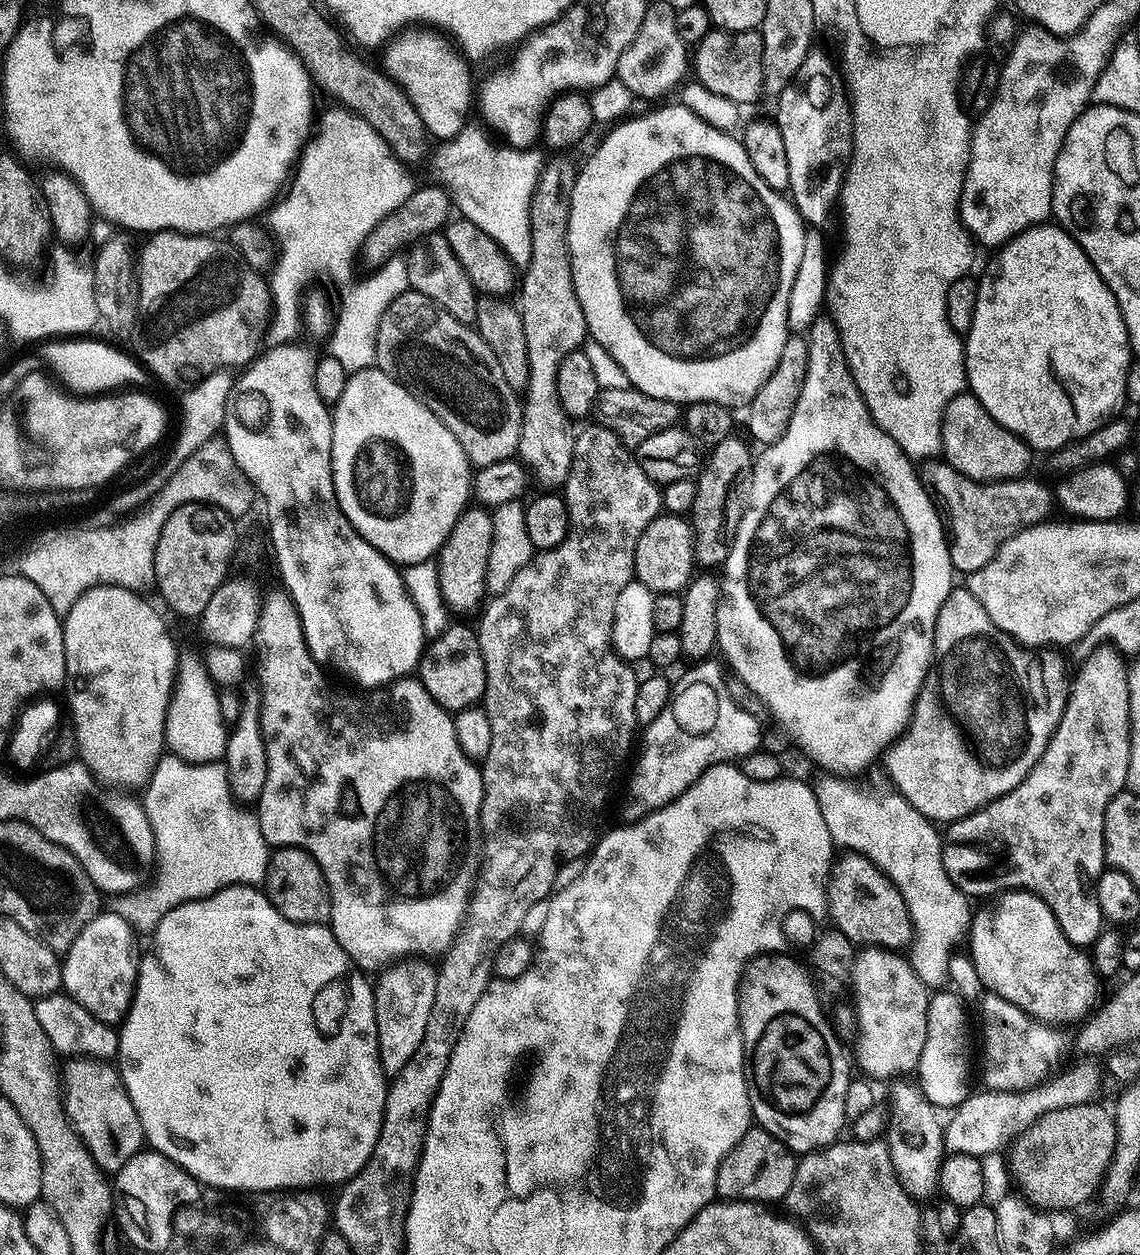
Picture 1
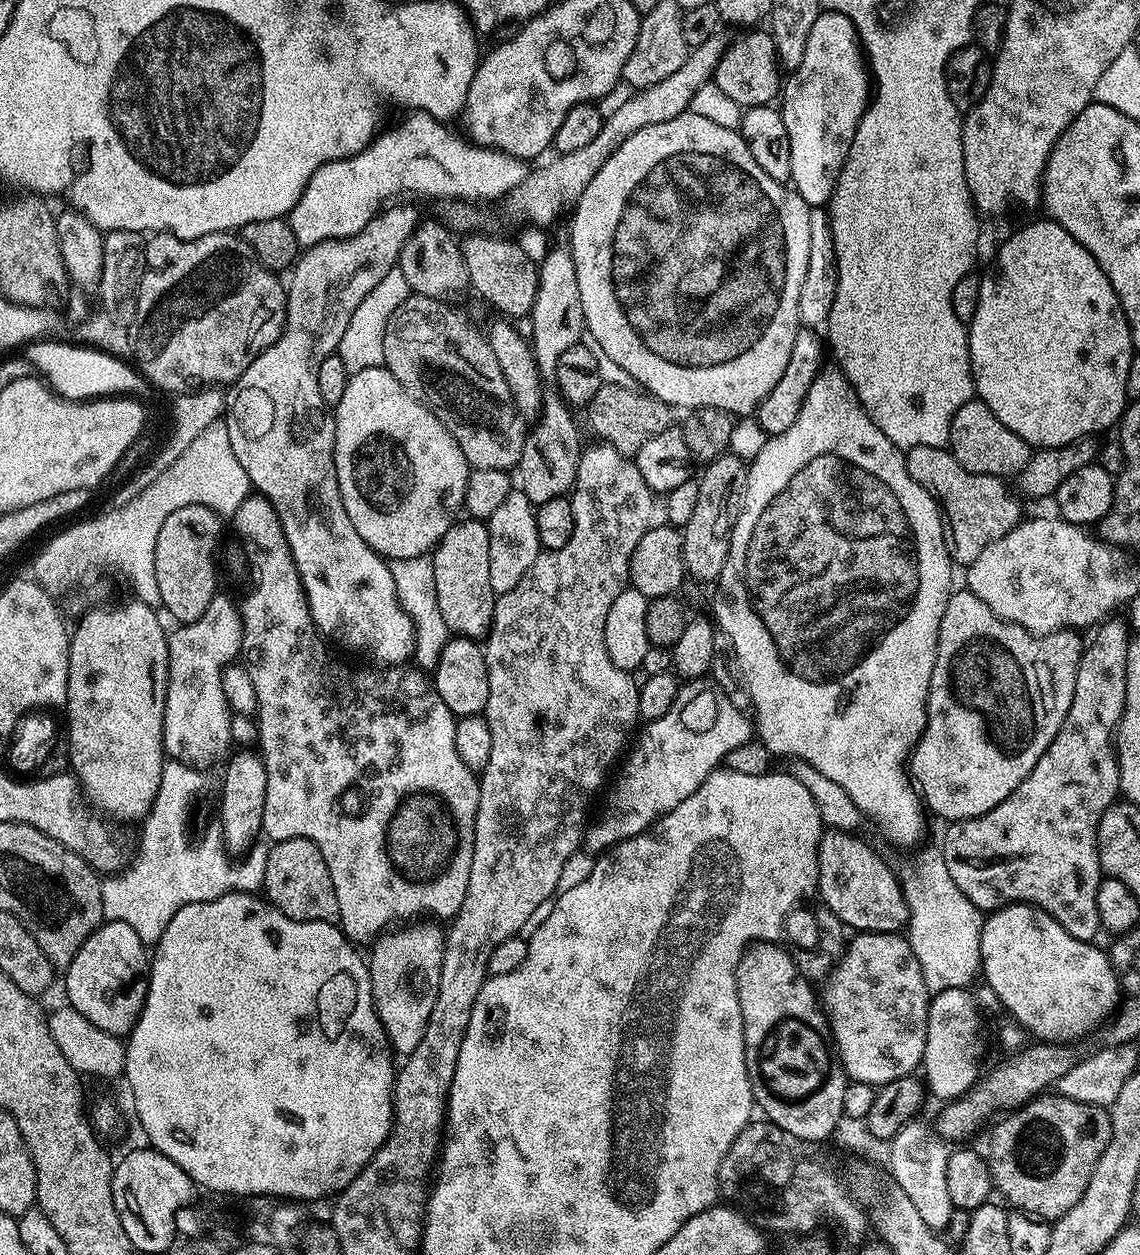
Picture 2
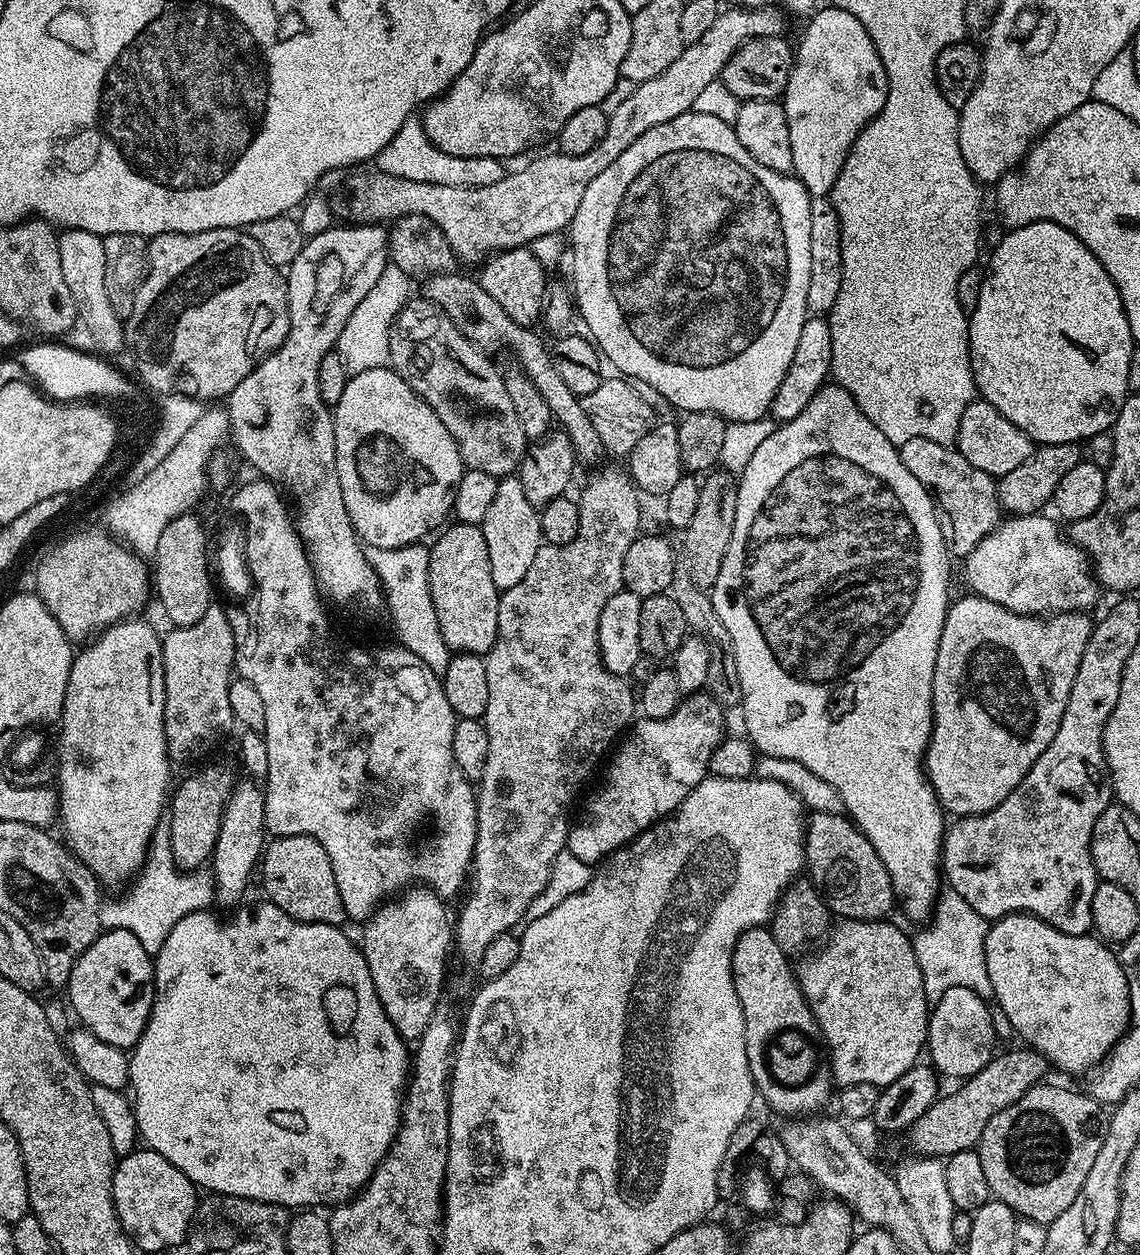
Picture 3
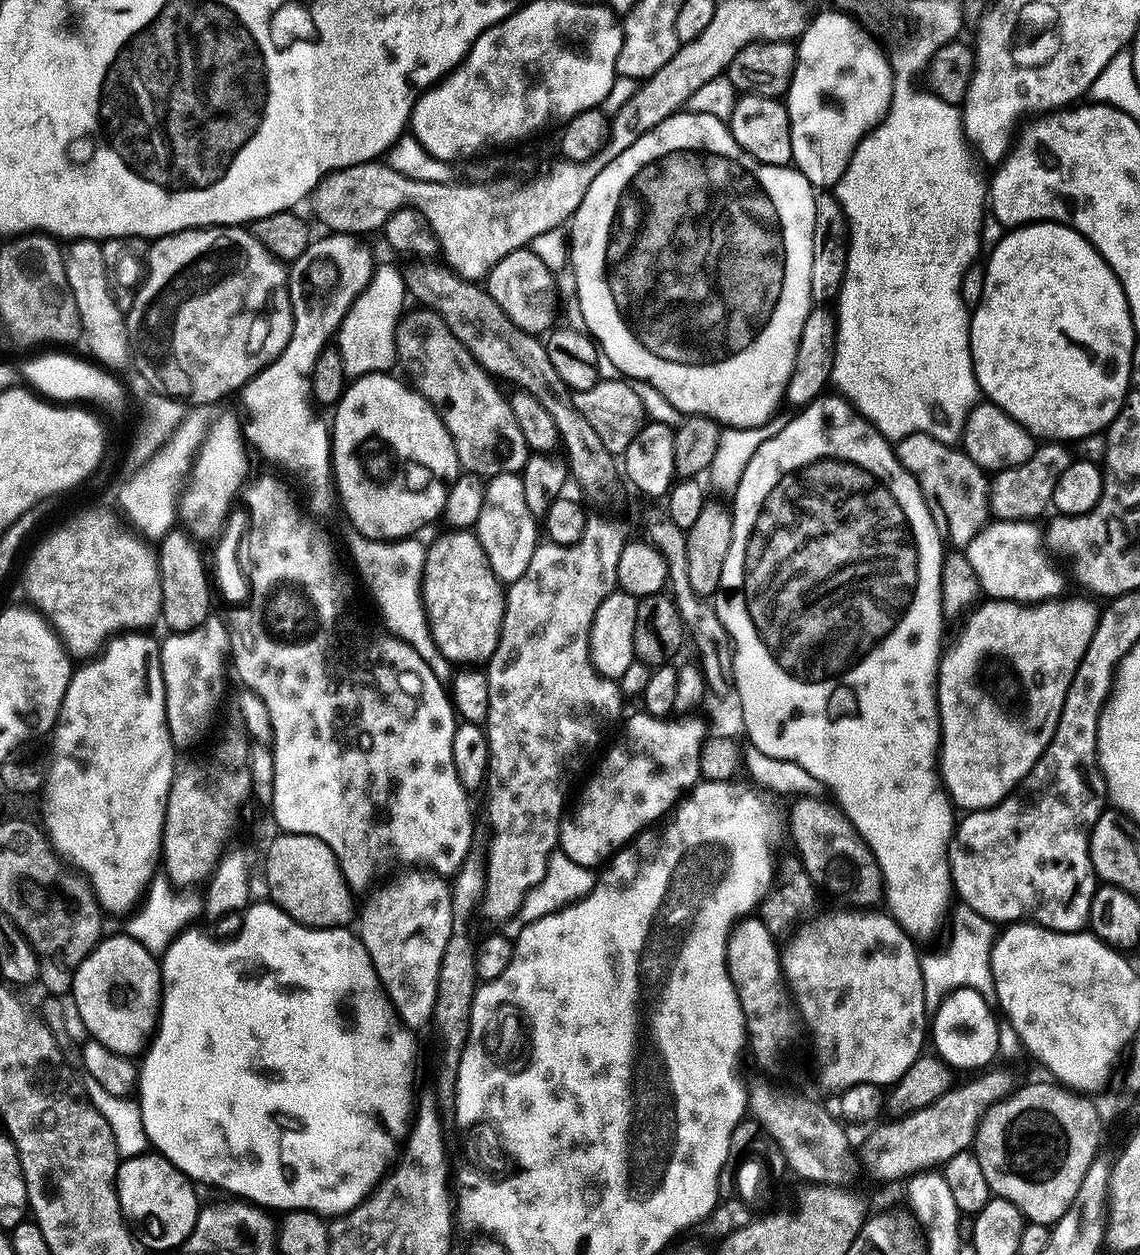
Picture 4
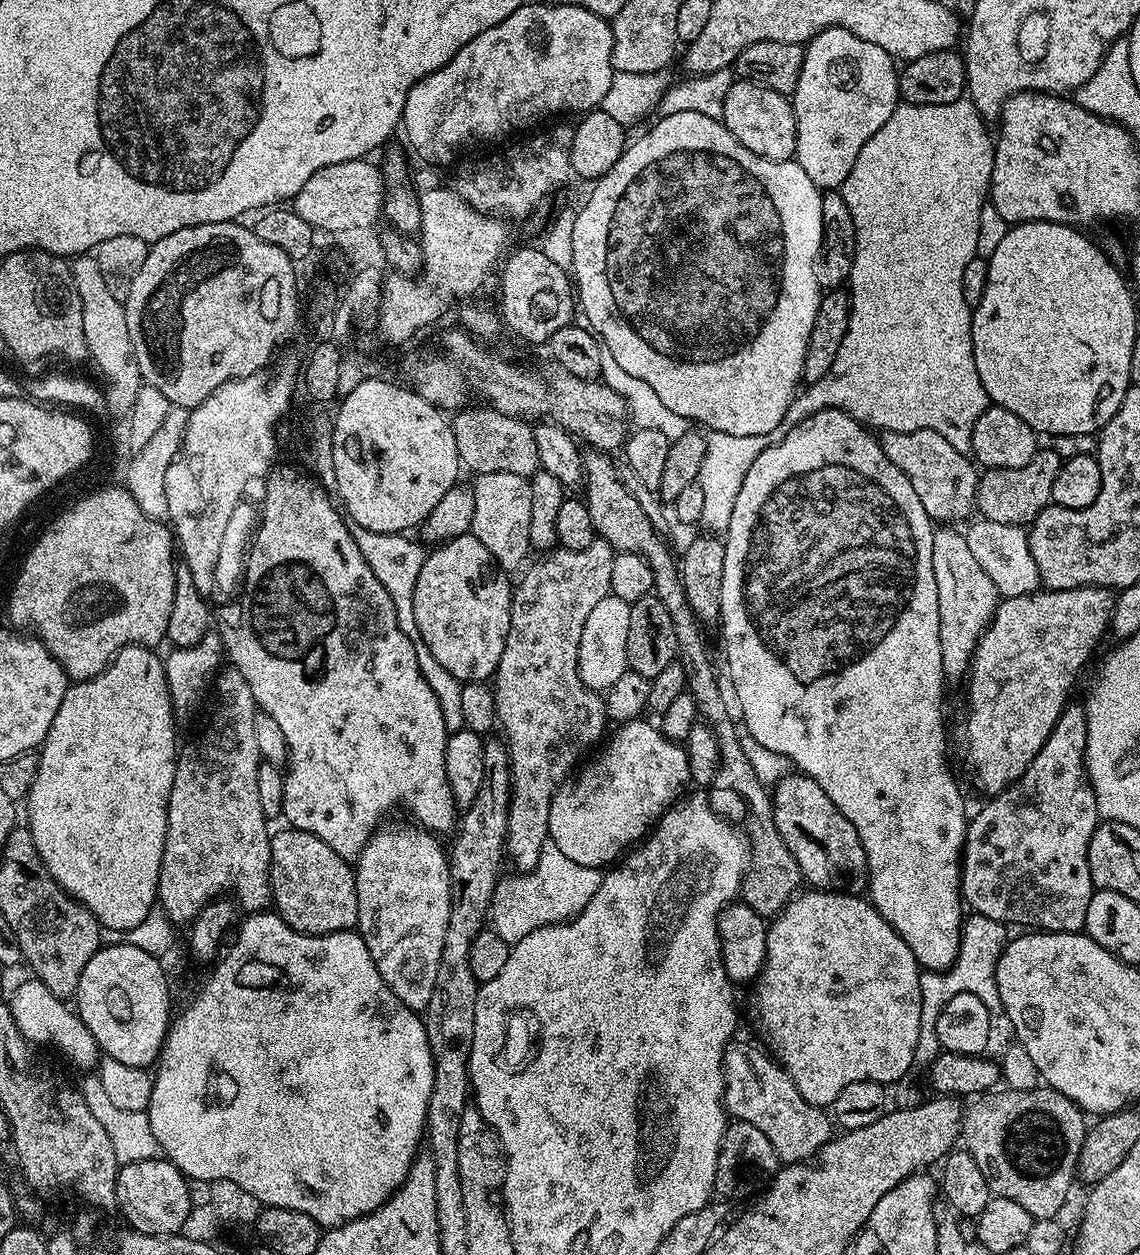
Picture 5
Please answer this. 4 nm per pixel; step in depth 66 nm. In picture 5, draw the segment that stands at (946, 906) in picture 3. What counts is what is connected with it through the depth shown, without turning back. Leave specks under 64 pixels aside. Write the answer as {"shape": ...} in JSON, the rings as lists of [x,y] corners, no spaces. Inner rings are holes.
{"shape":[[[969,915],[963,921],[960,930],[960,953],[952,967],[934,972],[924,970],[920,973],[920,989],[922,990],[922,1010],[924,1020],[932,1024],[932,1016],[942,1014],[944,1004],[950,1002],[955,995],[969,992],[977,995],[982,1000],[983,1006],[991,1014],[1003,1013],[1002,998],[998,994],[998,982],[996,971],[998,970],[998,958],[1004,952],[1004,946],[1010,939],[1010,932],[999,920],[986,920],[983,916]]]}

